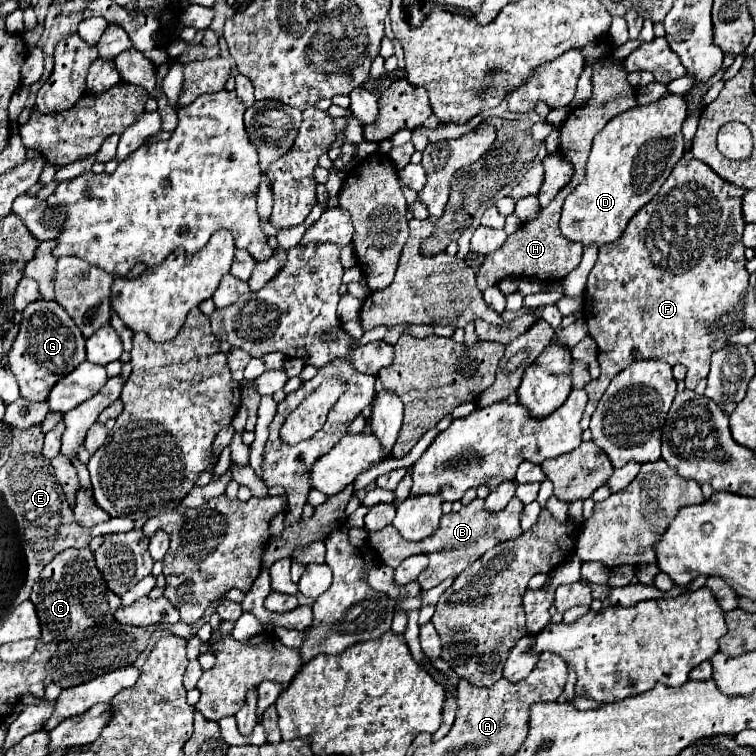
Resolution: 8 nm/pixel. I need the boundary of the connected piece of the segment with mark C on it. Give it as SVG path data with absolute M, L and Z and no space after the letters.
M69 548L57 554L33 584L31 602L37 608L45 642L63 642L89 626L109 622L113 620L113 612L121 606L121 598L107 588L89 548Z

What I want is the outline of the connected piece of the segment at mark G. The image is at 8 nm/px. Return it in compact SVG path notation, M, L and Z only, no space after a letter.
M37 300L23 310L21 330L9 352L9 370L19 382L21 398L33 402L45 400L53 384L57 384L61 376L69 374L73 368L77 368L77 364L85 360L85 338L71 316L57 302Z

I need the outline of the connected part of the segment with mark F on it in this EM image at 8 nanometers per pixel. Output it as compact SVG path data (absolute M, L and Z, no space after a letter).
M683 154L683 158L675 164L675 170L671 172L671 176L665 180L665 184L661 186L661 190L657 192L657 196L645 204L629 222L629 226L625 228L623 236L619 240L615 240L613 244L605 244L599 248L599 258L589 274L589 282L587 282L587 294L585 294L585 322L589 326L589 336L597 342L599 346L599 366L601 366L601 376L597 380L591 380L585 390L589 394L589 402L587 402L587 408L583 412L583 418L581 418L581 428L587 430L589 428L589 418L591 414L595 412L595 406L597 402L601 400L603 392L607 390L609 382L613 380L613 376L617 376L621 370L625 370L631 362L635 360L663 360L671 366L675 364L683 364L687 368L687 382L685 386L689 390L695 390L695 386L699 384L701 378L707 378L709 374L709 364L711 364L711 342L717 340L717 338L725 338L725 336L731 336L731 334L737 334L741 330L741 324L731 324L731 326L725 326L725 328L717 328L717 334L709 334L709 328L727 312L727 310L733 310L737 308L745 288L747 288L747 282L749 282L749 272L745 268L747 260L745 260L745 246L741 244L741 236L743 236L743 228L745 228L745 222L743 222L743 216L741 216L741 198L745 194L745 188L739 188L727 180L723 180L721 176L717 176L705 162L697 160L693 154Z

